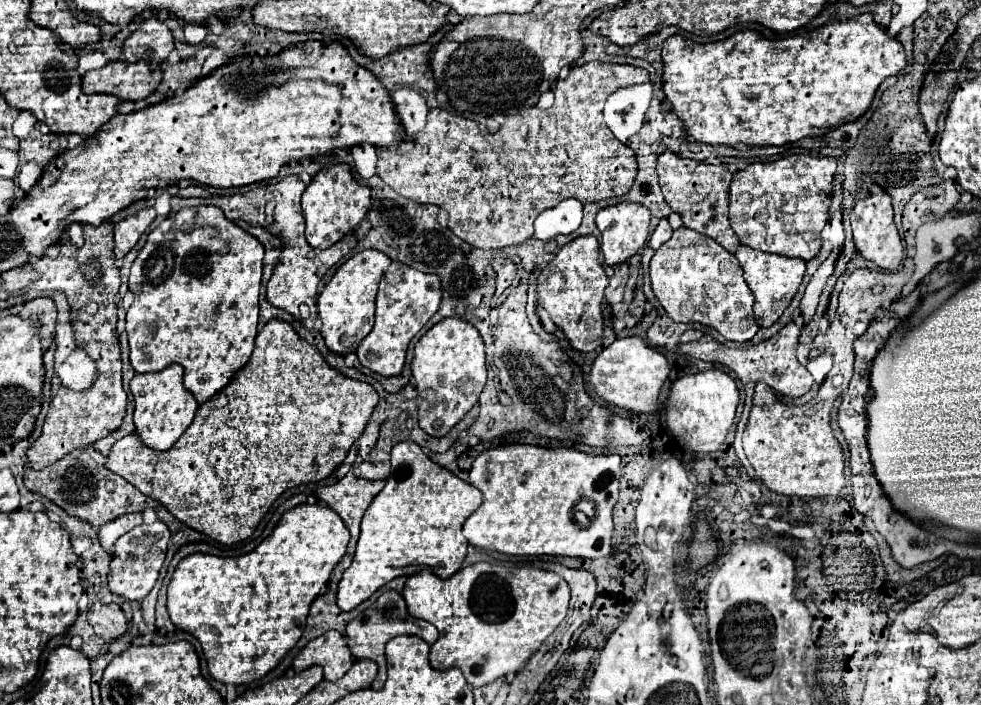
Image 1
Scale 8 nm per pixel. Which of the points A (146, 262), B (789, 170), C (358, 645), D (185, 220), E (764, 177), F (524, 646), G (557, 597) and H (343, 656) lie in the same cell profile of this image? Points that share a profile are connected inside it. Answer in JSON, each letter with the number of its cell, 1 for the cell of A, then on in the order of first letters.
{"A":1,"B":2,"C":3,"D":1,"E":2,"F":4,"G":4,"H":5}

